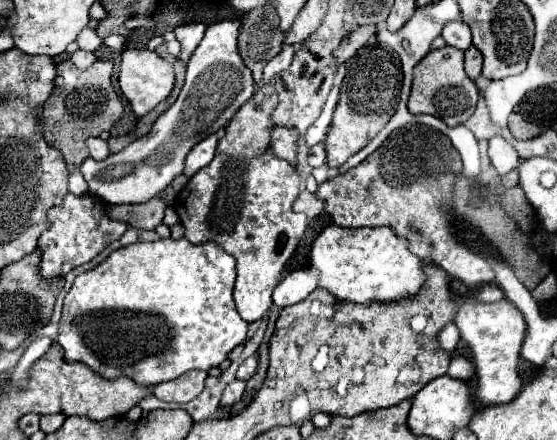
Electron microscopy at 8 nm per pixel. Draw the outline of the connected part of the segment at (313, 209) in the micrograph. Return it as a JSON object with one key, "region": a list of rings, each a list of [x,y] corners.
{"region":[[[308,190],[300,192],[298,200],[294,202],[294,212],[304,212],[308,218],[316,218],[322,212],[322,200],[318,200],[314,194],[310,194]]]}

